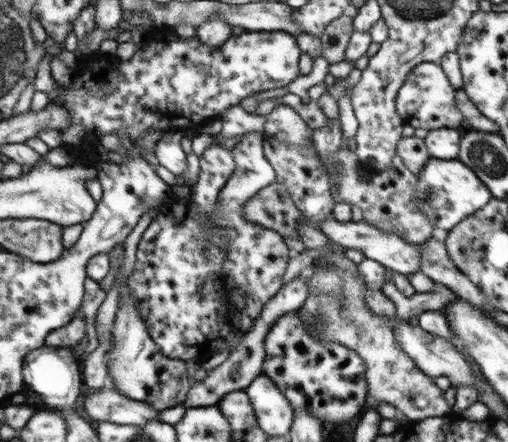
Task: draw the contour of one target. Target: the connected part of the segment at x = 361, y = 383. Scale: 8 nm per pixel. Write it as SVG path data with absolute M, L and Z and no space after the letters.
M295 311L284 313L271 325L264 339L266 357L262 364L262 373L268 378L272 378L276 385L287 395L292 402L295 412L305 410L321 419L321 423L331 421L341 423L349 421L357 413L361 413L365 405L365 395L369 390L366 371L368 367L356 350L349 349L348 346L341 345L335 341L320 341L313 331L309 329L301 317L297 317Z

